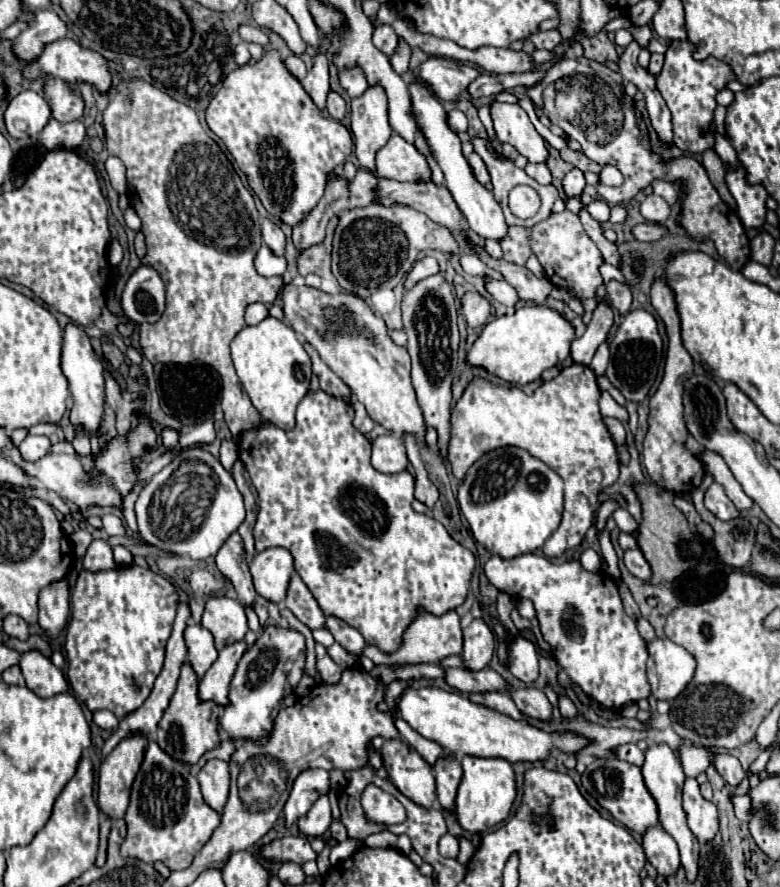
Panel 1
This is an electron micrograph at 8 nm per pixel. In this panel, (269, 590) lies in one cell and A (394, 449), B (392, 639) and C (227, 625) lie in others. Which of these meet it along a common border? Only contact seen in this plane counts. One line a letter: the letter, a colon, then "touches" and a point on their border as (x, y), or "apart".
A: apart
B: touches (281, 547)
C: apart

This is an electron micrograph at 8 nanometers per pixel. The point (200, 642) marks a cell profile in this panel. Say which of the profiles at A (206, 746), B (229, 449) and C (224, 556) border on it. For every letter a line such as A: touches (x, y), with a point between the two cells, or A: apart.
A: touches (192, 669)
B: apart
C: apart

